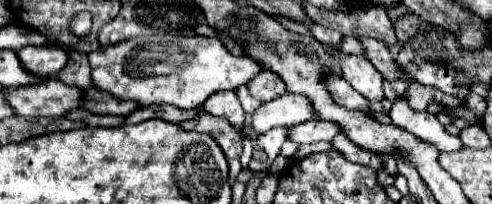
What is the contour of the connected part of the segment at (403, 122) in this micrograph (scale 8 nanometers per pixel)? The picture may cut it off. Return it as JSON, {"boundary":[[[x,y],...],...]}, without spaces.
{"boundary":[[[396,98],[392,104],[392,110],[388,112],[392,122],[414,136],[434,144],[440,148],[440,152],[458,152],[462,148],[462,142],[458,136],[450,136],[444,126],[438,122],[438,118],[430,112],[416,112],[410,108],[408,100]]]}

